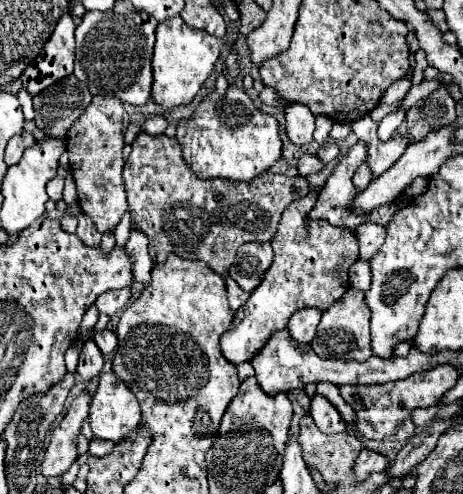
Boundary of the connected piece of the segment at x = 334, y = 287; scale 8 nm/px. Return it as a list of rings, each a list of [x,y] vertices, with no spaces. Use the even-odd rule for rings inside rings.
[[[312,189],[308,197],[292,201],[282,213],[276,237],[270,241],[274,249],[272,269],[268,269],[260,289],[250,295],[248,303],[236,313],[232,327],[220,339],[224,357],[234,365],[252,359],[268,335],[284,329],[292,313],[306,307],[326,311],[350,287],[348,269],[358,261],[356,233],[344,227],[334,227],[322,219],[308,219],[318,193],[320,189]]]

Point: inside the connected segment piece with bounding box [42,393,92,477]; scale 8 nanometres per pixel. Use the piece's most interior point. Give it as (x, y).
(61, 453)

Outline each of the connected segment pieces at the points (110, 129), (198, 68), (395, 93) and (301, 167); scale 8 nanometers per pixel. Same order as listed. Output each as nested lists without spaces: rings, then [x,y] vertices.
[[[94,97],[84,115],[70,127],[66,145],[70,151],[70,167],[76,183],[78,205],[86,213],[100,233],[114,233],[122,215],[126,213],[126,191],[122,181],[122,147],[124,131],[130,123],[130,115],[116,97]]]
[[[176,15],[168,21],[158,23],[156,45],[152,55],[152,101],[162,107],[162,111],[172,111],[176,107],[190,105],[214,69],[214,63],[226,45],[226,39],[216,39],[204,31],[184,25],[182,17]]]
[[[410,77],[398,79],[396,83],[392,83],[392,85],[386,89],[386,93],[384,93],[384,97],[382,97],[382,103],[396,105],[400,99],[404,99],[404,95],[408,93],[408,89],[410,89],[410,87],[412,87],[412,81],[410,81]]]
[[[302,155],[302,157],[298,159],[298,165],[296,165],[300,177],[308,177],[308,175],[312,175],[312,173],[318,173],[322,167],[324,167],[322,161],[320,161],[318,157],[314,157],[314,155]]]

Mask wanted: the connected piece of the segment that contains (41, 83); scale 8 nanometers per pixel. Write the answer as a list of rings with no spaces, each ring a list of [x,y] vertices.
[[[72,15],[60,17],[56,25],[56,33],[48,39],[48,45],[40,51],[40,57],[28,69],[24,71],[24,77],[20,77],[22,87],[30,95],[38,95],[48,85],[72,75],[74,65],[74,21]]]

